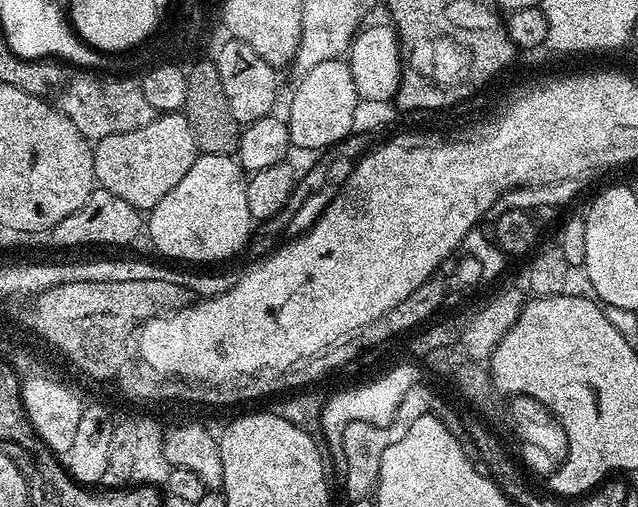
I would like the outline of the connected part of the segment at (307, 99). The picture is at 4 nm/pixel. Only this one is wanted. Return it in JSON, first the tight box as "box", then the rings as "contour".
{"box":[285,58,357,150],"contour":[[[340,58],[321,62],[321,66],[313,66],[313,70],[302,73],[298,79],[299,85],[296,86],[295,93],[291,96],[291,105],[285,113],[292,145],[316,150],[334,149],[340,141],[352,135],[355,128],[357,97],[348,61]]]}

